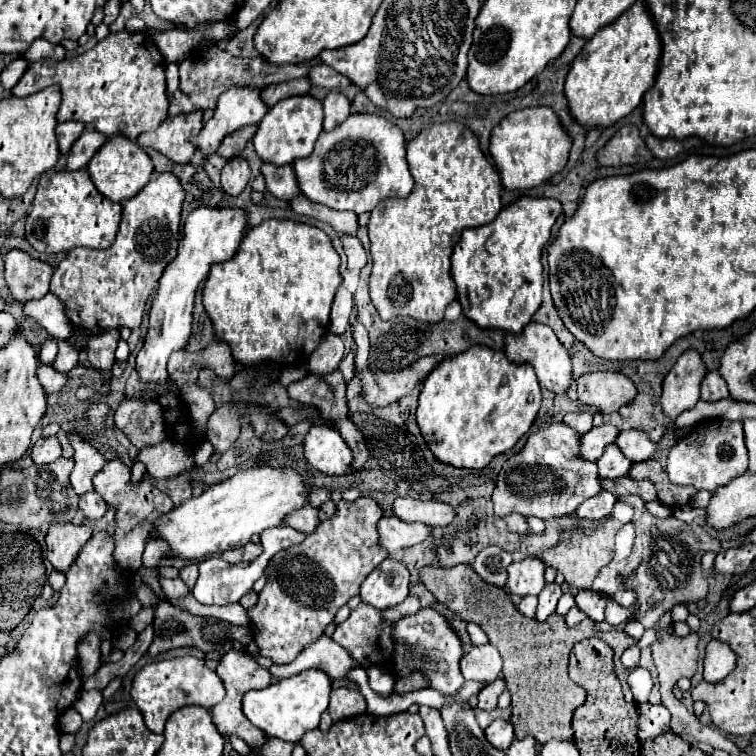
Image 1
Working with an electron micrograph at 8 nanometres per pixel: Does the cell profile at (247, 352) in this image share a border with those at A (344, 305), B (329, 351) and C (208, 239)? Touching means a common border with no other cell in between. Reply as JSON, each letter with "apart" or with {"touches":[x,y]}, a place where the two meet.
{"A":{"touches":[329,311]},"B":{"touches":[316,347]},"C":{"touches":[229,258]}}

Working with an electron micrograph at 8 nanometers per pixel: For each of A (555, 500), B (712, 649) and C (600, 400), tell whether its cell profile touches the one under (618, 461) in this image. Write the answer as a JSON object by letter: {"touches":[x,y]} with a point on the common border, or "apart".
{"A":{"touches":[598,470]},"B":"apart","C":"apart"}

